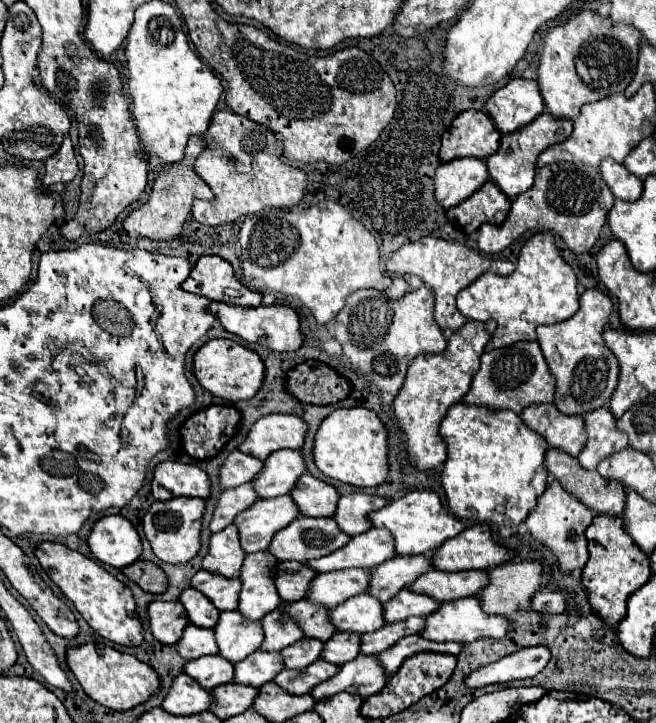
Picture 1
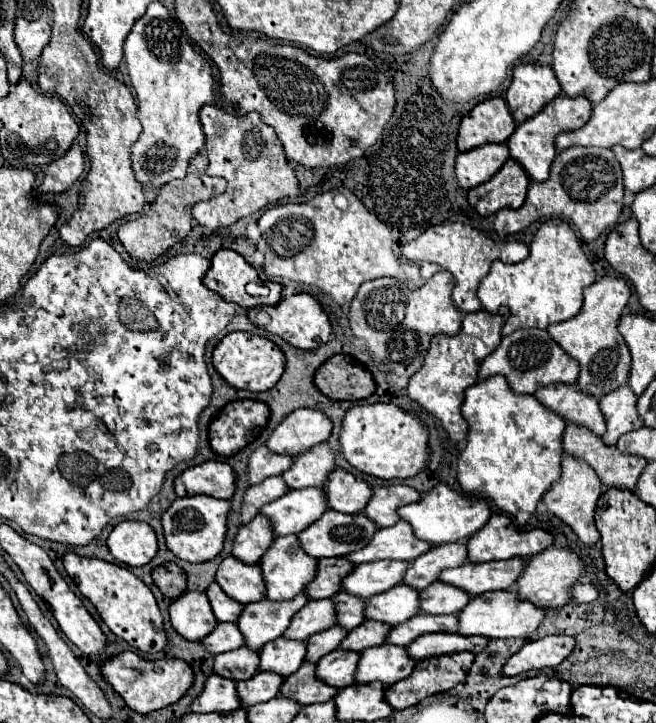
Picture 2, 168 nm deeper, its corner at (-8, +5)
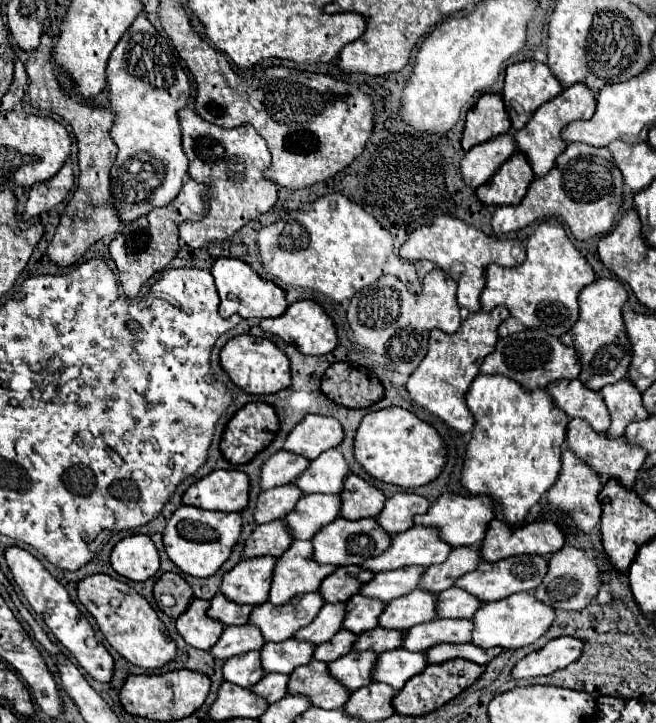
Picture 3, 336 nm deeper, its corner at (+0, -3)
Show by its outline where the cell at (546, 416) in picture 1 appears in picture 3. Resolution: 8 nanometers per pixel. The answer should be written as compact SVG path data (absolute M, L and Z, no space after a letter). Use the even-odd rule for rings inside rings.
M553 381L545 389L553 399L555 407L563 409L571 419L579 417L591 425L597 433L605 433L609 429L609 413L599 393L591 393L591 389L583 387L581 381Z

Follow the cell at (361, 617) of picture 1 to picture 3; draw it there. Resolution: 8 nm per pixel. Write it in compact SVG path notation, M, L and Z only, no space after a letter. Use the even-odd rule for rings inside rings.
M415 589L403 597L389 601L379 615L379 625L385 629L407 631L413 625L435 619L435 595Z

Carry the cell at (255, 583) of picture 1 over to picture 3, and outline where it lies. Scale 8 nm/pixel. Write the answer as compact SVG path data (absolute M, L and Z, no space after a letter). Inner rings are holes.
M295 539L289 549L277 557L269 601L273 605L283 605L297 595L317 591L321 581L333 571L331 565L315 565L315 561L311 561L309 541Z

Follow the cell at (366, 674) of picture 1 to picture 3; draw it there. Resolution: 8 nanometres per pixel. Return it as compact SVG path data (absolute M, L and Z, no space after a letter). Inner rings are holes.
M405 649L385 651L377 655L377 661L371 669L371 679L387 683L393 689L401 689L413 675L421 673L427 667L423 653L407 653Z

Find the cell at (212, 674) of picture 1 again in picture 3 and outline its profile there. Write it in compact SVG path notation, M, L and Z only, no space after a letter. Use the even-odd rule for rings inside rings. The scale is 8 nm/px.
M249 651L241 657L231 657L223 663L223 679L239 687L253 687L263 677L259 651Z

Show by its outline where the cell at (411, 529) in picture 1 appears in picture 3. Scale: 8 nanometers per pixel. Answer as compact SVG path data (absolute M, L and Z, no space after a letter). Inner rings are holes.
M443 493L437 497L437 501L427 509L425 515L415 515L413 523L421 527L433 527L439 531L439 537L451 545L451 547L471 547L475 543L481 543L487 531L489 521L493 519L493 501L487 495L477 497L463 497L453 493Z

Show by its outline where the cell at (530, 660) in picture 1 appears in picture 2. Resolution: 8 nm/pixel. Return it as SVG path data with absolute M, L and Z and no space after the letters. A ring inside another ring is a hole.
M549 635L539 641L525 643L519 653L515 653L507 665L503 667L503 675L513 677L519 673L527 673L533 669L555 667L571 655L575 647L575 639L567 635Z

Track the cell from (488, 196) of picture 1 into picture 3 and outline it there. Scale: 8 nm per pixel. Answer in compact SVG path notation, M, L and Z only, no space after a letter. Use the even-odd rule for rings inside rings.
M513 153L485 185L475 189L483 205L519 205L529 183L535 179L523 153Z

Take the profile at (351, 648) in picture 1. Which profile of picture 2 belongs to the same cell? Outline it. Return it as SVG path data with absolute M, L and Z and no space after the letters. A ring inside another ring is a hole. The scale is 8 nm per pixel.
M365 621L357 629L349 631L349 635L343 639L341 649L349 651L363 651L375 645L383 645L387 639L387 633L393 629L393 625L383 625L379 621Z

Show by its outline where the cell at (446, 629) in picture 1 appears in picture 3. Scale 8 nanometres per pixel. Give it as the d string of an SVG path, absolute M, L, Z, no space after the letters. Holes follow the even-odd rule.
M513 593L505 599L483 603L473 615L473 645L483 649L487 647L503 647L503 649L517 649L531 645L537 641L553 623L555 611L549 605L537 601L531 593Z

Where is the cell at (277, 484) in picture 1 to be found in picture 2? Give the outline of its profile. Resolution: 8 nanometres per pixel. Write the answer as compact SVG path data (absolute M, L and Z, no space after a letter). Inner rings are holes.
M327 443L315 445L311 451L297 455L291 469L283 473L289 489L305 489L305 487L323 487L327 481L327 473L337 467L333 449Z

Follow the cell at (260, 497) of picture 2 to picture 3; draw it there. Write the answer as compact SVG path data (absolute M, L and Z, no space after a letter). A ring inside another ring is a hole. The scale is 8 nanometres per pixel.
M281 485L281 487L273 487L269 491L263 491L257 499L257 507L255 507L255 523L267 523L267 521L275 521L285 517L293 507L295 501L301 497L299 489L295 489L295 485Z

